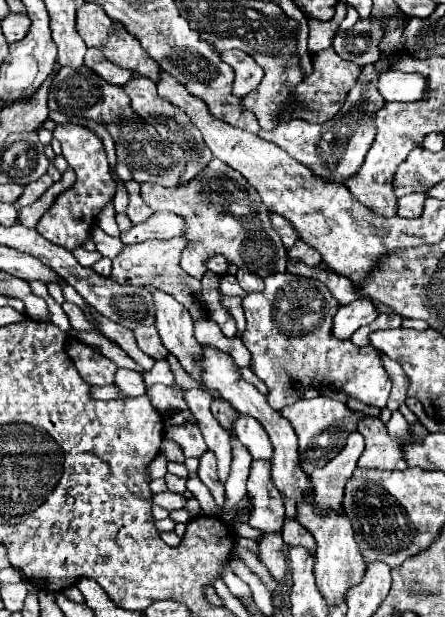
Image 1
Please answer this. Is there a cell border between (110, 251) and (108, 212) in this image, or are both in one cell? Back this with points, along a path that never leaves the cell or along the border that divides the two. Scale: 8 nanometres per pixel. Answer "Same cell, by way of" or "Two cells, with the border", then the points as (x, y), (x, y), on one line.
Two cells, with the border (96, 226), (98, 226), (98, 228), (101, 228), (105, 233), (107, 233), (107, 235), (110, 235), (111, 237), (120, 238)

